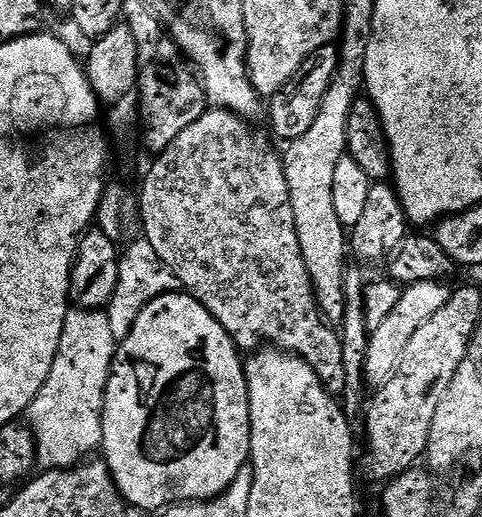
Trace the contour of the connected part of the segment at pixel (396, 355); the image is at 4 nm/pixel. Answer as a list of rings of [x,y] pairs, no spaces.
[[[419,280],[416,284],[409,284],[401,291],[398,303],[390,314],[378,322],[378,326],[368,333],[366,348],[366,366],[364,367],[364,383],[369,389],[379,390],[398,374],[398,366],[402,366],[402,357],[406,355],[406,345],[413,340],[414,334],[424,323],[430,322],[446,302],[450,302],[453,289],[442,280]]]

